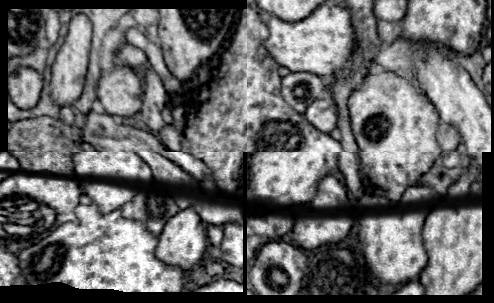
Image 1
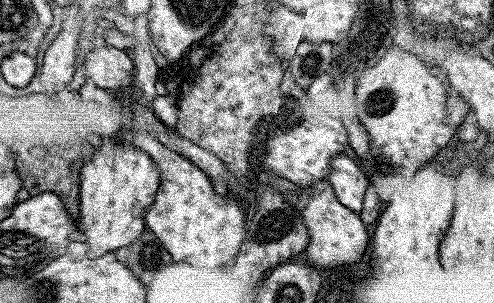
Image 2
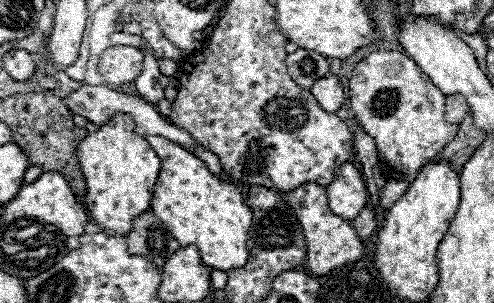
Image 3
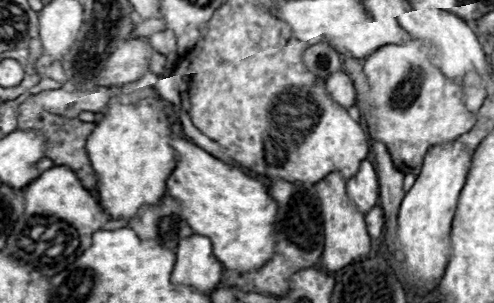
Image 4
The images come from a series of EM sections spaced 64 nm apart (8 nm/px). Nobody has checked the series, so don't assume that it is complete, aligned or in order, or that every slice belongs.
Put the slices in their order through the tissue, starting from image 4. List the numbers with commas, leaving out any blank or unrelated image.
4, 3, 1, 2

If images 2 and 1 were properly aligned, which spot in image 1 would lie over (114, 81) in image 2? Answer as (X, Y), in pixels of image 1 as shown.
(120, 106)

